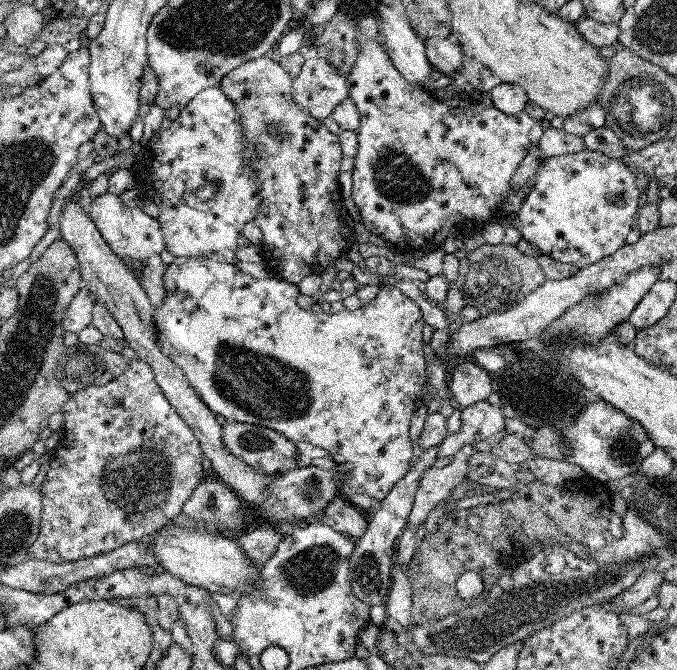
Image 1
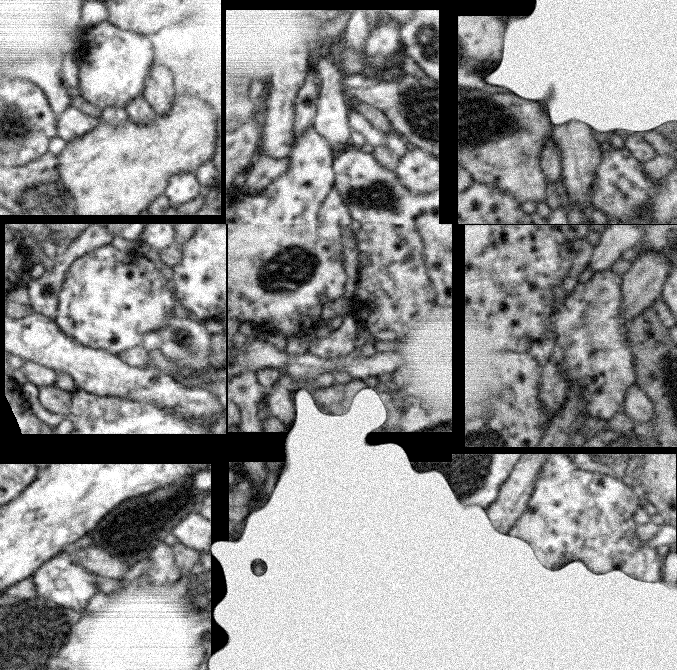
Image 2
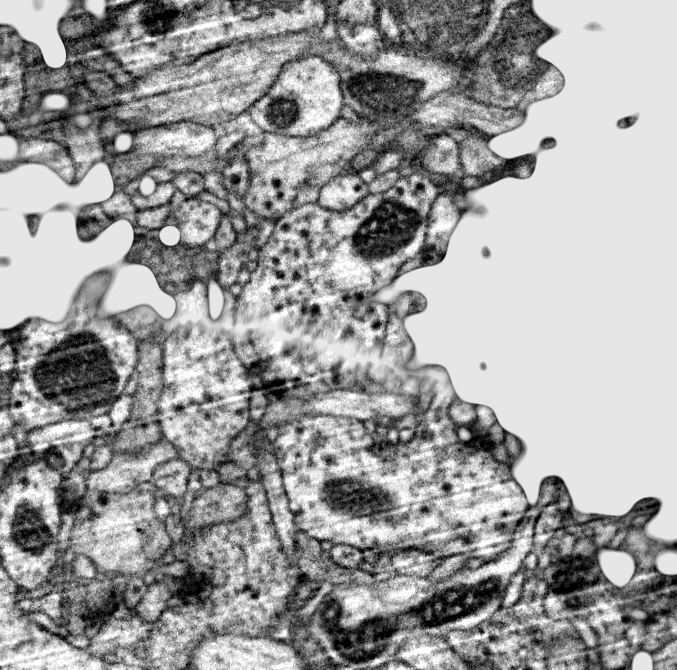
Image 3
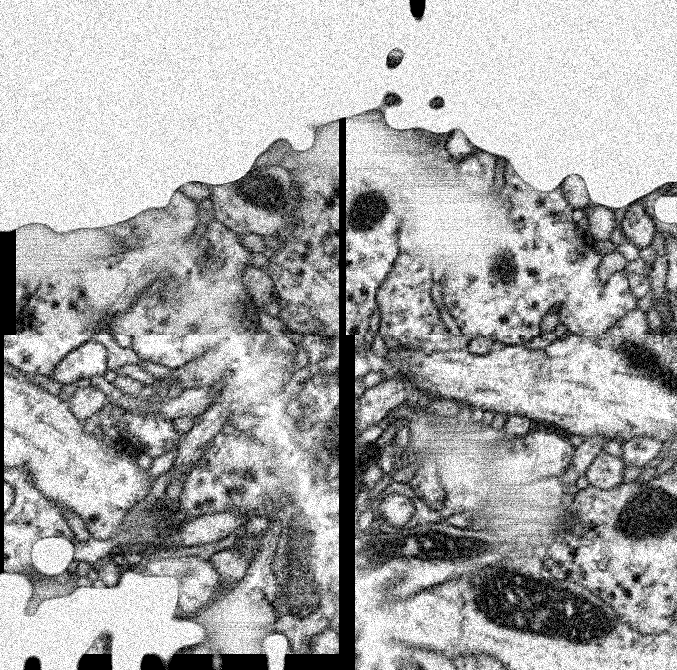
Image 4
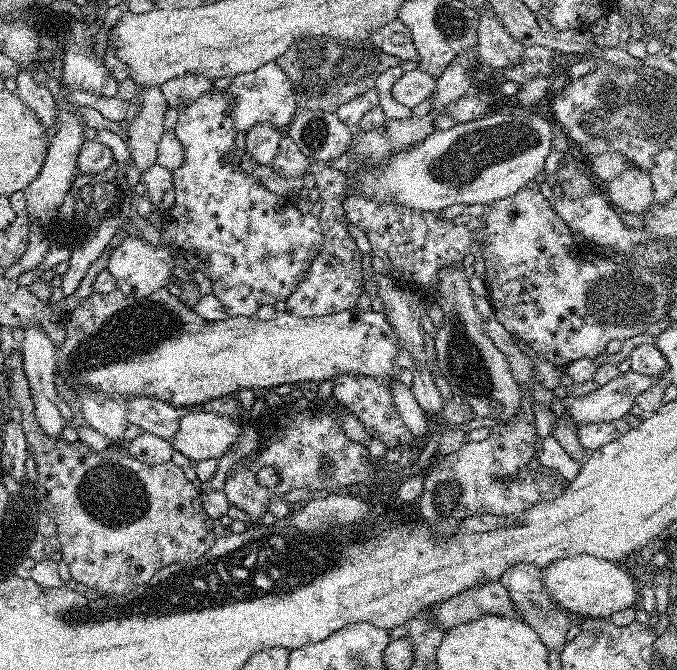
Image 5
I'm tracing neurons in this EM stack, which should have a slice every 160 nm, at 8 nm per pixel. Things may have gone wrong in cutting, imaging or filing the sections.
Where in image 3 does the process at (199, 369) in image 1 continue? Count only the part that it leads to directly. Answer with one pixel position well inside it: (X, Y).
(441, 494)

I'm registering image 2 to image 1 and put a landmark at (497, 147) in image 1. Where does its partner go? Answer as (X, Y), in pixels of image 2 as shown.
(201, 234)

